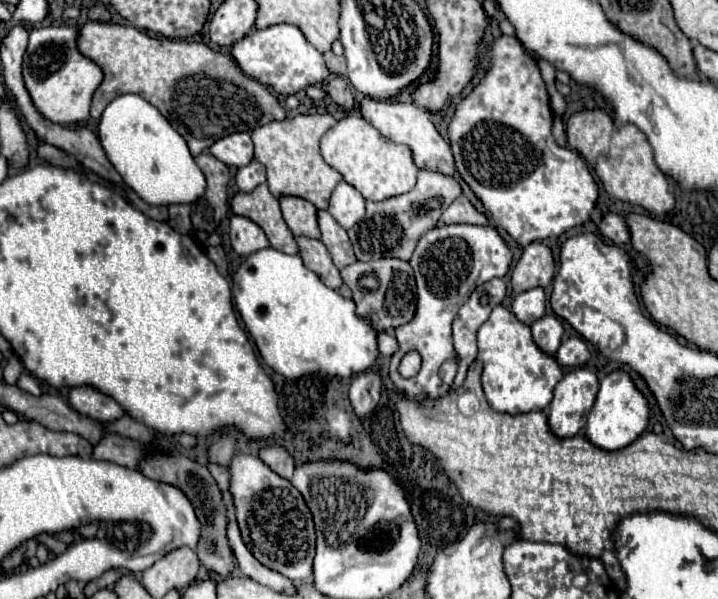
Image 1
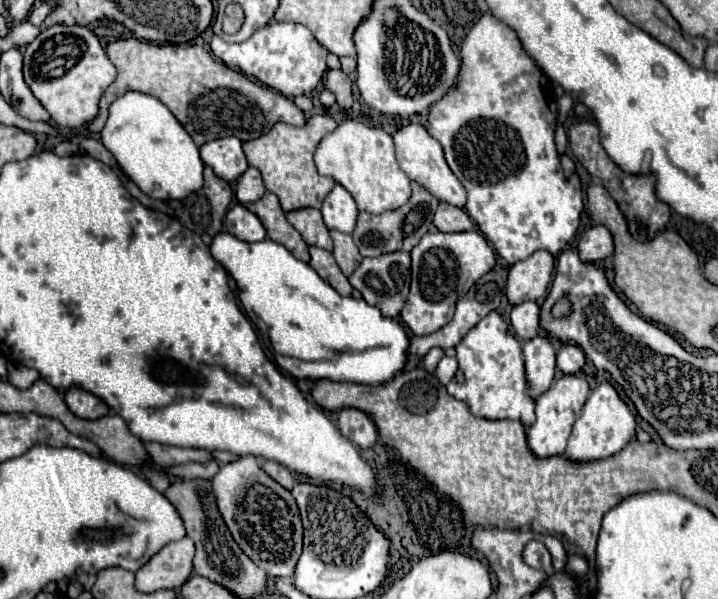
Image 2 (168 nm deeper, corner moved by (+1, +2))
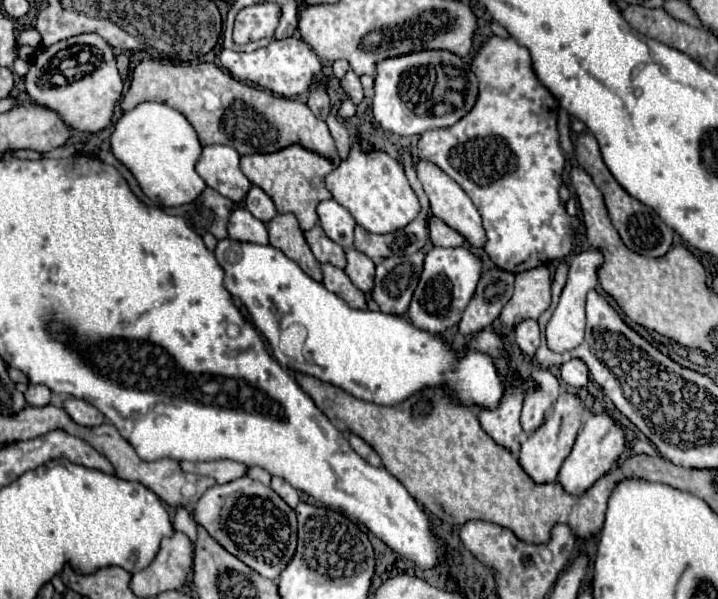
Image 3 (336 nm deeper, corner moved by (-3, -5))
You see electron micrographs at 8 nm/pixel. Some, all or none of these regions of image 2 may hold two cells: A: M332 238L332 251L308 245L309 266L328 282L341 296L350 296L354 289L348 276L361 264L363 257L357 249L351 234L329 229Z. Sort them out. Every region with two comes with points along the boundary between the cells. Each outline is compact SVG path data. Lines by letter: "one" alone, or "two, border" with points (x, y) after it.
A: two, border (332, 251), (338, 268), (347, 277)

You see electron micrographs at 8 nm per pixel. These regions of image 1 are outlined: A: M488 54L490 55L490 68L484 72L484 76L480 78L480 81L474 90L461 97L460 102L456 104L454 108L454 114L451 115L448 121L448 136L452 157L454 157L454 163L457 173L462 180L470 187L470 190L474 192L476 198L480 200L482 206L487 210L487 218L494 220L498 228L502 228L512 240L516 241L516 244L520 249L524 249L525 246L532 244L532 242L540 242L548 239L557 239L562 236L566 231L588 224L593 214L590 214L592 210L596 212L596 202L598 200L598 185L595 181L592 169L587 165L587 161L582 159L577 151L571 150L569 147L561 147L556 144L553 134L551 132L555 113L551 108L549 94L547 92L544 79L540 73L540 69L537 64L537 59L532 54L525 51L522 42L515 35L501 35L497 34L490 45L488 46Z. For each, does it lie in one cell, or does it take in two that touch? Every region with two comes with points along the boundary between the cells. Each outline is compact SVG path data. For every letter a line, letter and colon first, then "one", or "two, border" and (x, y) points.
A: one

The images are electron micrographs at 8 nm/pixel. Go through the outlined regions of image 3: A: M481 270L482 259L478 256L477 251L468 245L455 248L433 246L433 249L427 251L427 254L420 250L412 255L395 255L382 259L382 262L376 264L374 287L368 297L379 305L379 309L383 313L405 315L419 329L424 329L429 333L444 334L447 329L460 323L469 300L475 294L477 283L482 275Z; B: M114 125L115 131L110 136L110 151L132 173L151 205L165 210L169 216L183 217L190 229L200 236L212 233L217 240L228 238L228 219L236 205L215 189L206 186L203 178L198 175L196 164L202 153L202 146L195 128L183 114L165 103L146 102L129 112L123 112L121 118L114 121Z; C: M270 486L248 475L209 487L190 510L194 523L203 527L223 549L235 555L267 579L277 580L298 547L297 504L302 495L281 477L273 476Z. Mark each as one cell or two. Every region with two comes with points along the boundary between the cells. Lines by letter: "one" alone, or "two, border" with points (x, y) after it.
A: two, border (426, 254), (423, 259), (418, 282), (405, 314)
B: two, border (206, 186), (187, 204), (166, 207), (164, 209)
C: two, border (269, 486), (282, 498), (295, 510)

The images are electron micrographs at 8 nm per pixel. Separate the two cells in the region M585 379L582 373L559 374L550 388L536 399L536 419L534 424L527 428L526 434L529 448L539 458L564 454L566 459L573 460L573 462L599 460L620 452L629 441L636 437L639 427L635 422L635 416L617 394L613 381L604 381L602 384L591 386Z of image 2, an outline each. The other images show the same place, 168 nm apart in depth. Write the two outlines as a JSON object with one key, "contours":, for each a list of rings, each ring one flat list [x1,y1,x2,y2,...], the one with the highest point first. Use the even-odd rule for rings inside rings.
{"contours":[[[582,373,559,374,550,388,536,399,536,419,534,424,527,428,526,434,529,448,539,458,547,458,556,454,565,453,573,423,581,415,581,410,593,388,585,379]],[[604,381,602,384,593,386,581,410,581,415,573,423,564,453,566,459,573,462,587,462,607,458,620,452,636,437,639,427,635,422,635,416,617,393,613,381]]]}

